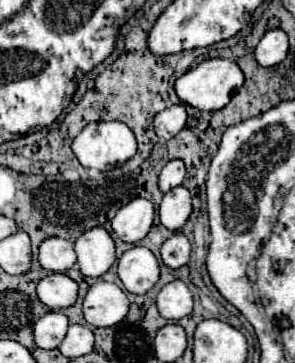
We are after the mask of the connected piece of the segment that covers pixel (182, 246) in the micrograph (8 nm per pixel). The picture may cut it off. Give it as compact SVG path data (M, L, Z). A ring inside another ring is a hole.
M175 233L161 247L163 263L171 269L179 269L179 267L187 265L189 263L189 253L191 253L191 243L183 233Z

